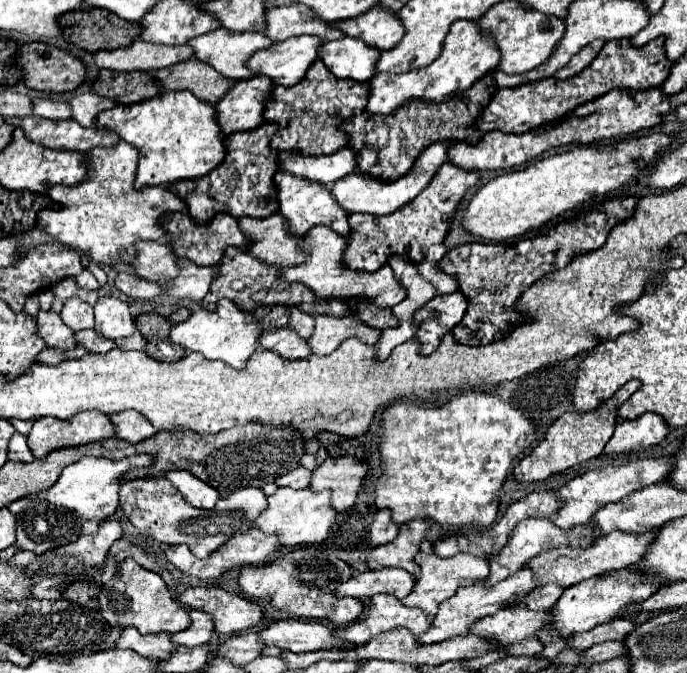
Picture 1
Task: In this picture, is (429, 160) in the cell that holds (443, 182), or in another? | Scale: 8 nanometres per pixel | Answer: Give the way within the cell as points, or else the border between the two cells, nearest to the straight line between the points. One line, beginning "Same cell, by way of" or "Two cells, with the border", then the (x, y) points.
Two cells, with the border (369, 213), (370, 215), (381, 217), (391, 215), (400, 207), (404, 207), (430, 184), (434, 175), (436, 175), (436, 171), (446, 161), (449, 161)

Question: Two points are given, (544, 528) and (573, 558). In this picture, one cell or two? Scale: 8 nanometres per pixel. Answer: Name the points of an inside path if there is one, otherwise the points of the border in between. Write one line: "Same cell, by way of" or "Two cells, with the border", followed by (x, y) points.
Two cells, with the border (526, 566), (530, 559), (539, 556), (540, 553), (546, 552), (548, 549), (559, 548), (562, 545), (586, 548), (588, 545), (591, 545), (593, 540)

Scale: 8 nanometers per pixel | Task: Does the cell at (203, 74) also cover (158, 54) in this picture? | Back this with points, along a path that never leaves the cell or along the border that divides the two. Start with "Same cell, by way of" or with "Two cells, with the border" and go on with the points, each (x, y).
Two cells, with the border (151, 72), (157, 71), (158, 69), (165, 69), (166, 67), (177, 65), (182, 61), (187, 61), (188, 59), (195, 58)

